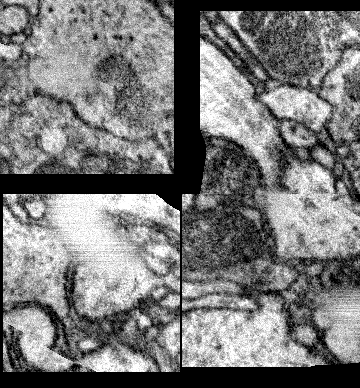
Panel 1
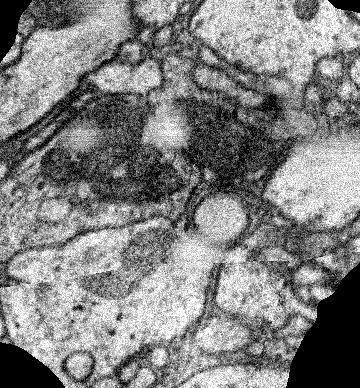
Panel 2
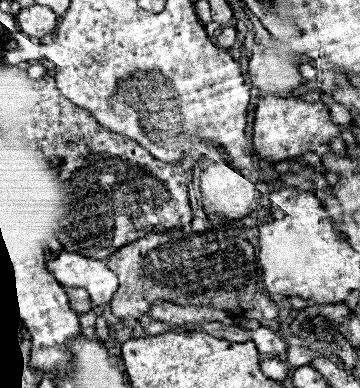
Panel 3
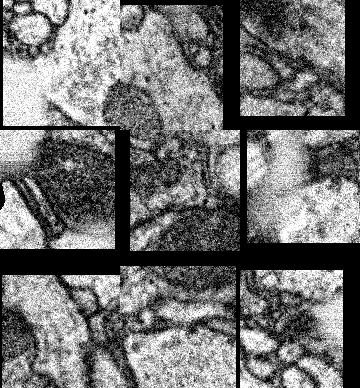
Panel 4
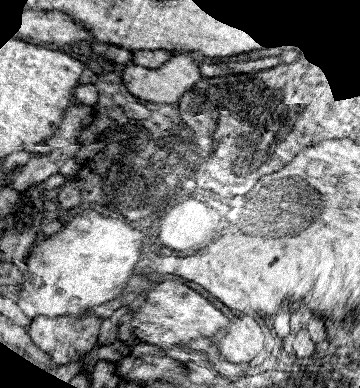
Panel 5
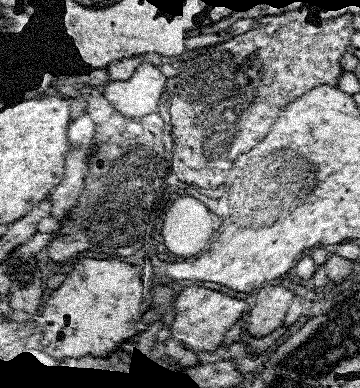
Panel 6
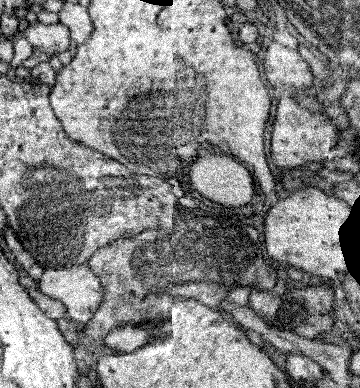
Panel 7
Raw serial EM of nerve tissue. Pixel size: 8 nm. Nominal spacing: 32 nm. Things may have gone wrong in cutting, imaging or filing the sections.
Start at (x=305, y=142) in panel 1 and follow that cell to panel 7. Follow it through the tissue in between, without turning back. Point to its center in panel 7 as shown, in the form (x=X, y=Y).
(x=54, y=309)

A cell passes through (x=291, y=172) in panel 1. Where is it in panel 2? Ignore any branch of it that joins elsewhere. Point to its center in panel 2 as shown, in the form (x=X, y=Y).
(x=161, y=4)

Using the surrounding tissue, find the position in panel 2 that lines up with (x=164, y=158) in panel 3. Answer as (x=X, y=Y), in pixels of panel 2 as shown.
(x=161, y=218)

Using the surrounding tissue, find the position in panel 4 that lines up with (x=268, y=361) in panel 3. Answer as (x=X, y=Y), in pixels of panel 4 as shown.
(x=257, y=359)

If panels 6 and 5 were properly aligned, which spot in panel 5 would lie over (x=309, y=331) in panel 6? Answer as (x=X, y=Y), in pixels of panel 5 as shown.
(x=269, y=378)

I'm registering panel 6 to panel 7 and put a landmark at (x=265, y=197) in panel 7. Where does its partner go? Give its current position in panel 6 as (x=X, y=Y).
(x=162, y=260)

